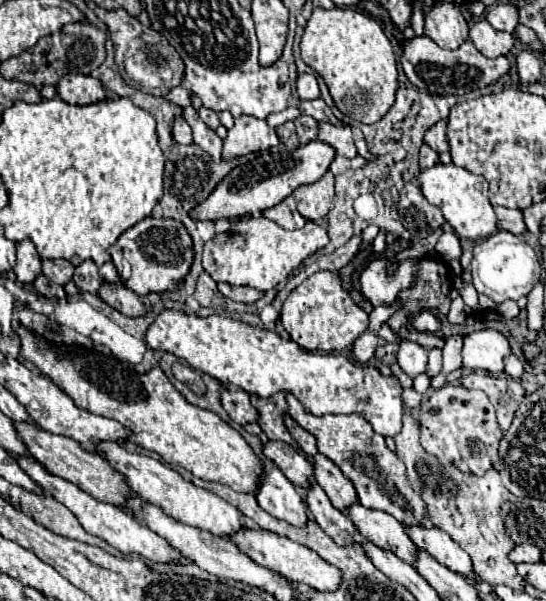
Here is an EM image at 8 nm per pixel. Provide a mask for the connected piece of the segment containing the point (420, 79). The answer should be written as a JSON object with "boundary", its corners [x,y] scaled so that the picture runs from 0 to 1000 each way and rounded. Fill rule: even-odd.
{"boundary":[[[778,58],[738,68],[734,108],[745,131],[764,148],[775,148],[789,158],[852,158],[874,148],[888,148],[892,141],[899,141],[903,135],[910,135],[918,125],[932,118],[929,95],[892,98],[870,82],[863,68],[852,68],[844,78],[826,85],[826,82],[808,82],[797,68],[789,68]]]}

